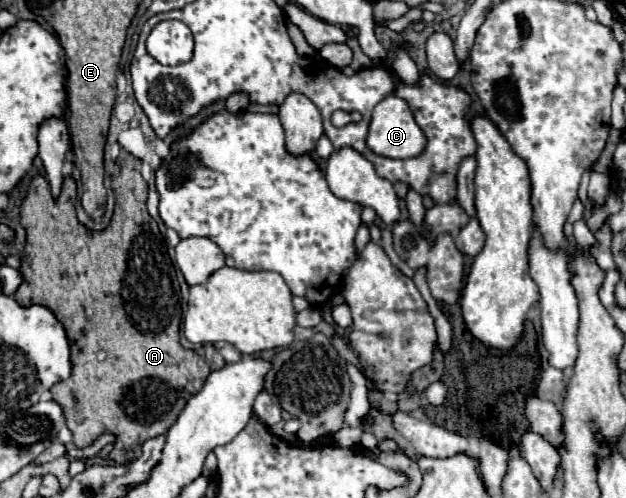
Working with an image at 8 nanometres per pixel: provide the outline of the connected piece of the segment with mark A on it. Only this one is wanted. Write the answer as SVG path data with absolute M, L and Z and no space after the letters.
M116 165L112 191L116 195L116 207L110 225L104 231L88 231L76 219L74 179L64 179L62 193L54 201L46 177L34 175L20 205L20 223L26 229L26 251L20 263L22 285L16 291L16 301L20 305L40 303L52 309L72 341L72 375L56 383L50 391L54 401L64 409L66 425L74 435L76 447L90 445L102 433L114 433L116 443L110 457L122 465L142 455L140 447L144 441L168 431L186 407L186 401L202 389L208 373L222 368L225 361L211 344L198 351L180 345L180 285L164 237L156 223L152 227L152 217L146 211L148 187L140 177L140 169L122 169Z

